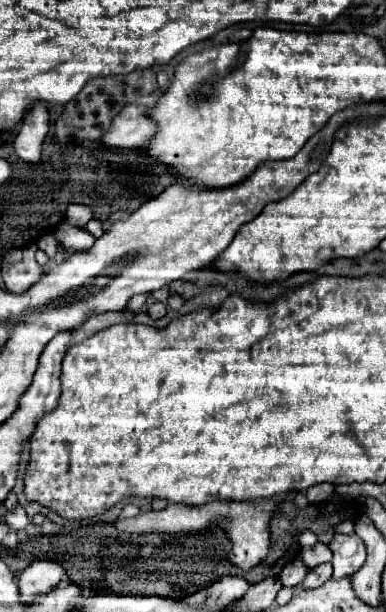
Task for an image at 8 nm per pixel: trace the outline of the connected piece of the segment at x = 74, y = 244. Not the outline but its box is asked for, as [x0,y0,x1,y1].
[56,222,94,250]

